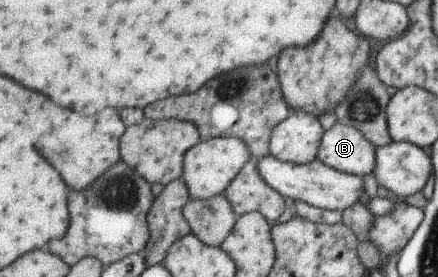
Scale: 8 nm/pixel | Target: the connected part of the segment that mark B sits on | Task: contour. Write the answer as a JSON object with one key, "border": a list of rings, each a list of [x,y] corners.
{"border":[[[336,123],[325,130],[316,159],[346,174],[372,174],[376,167],[376,146],[360,130]]]}

